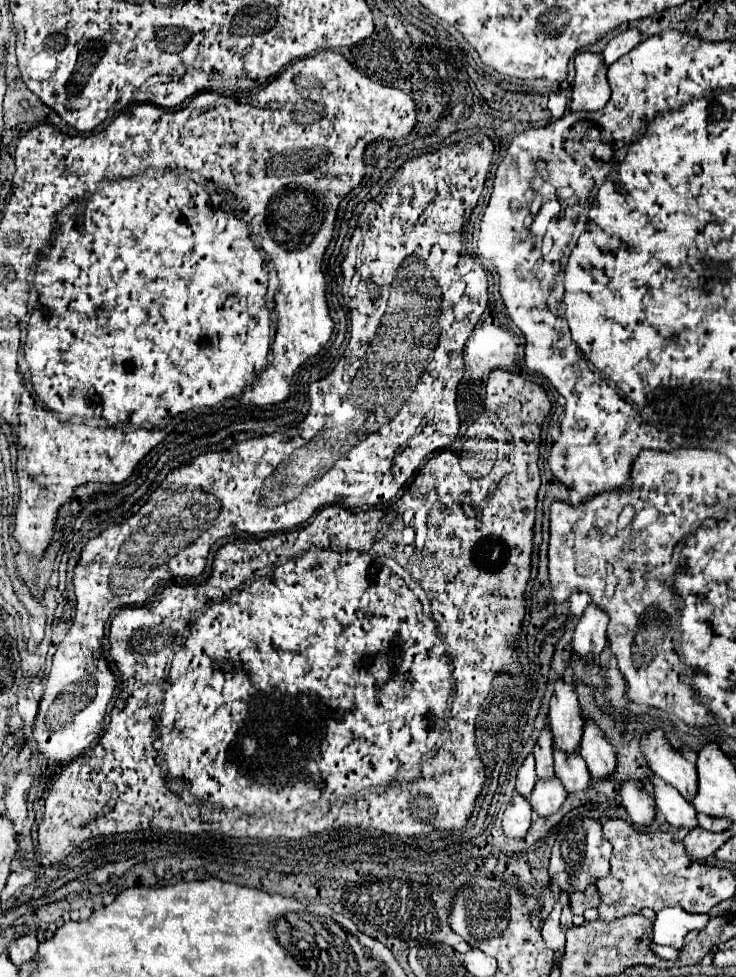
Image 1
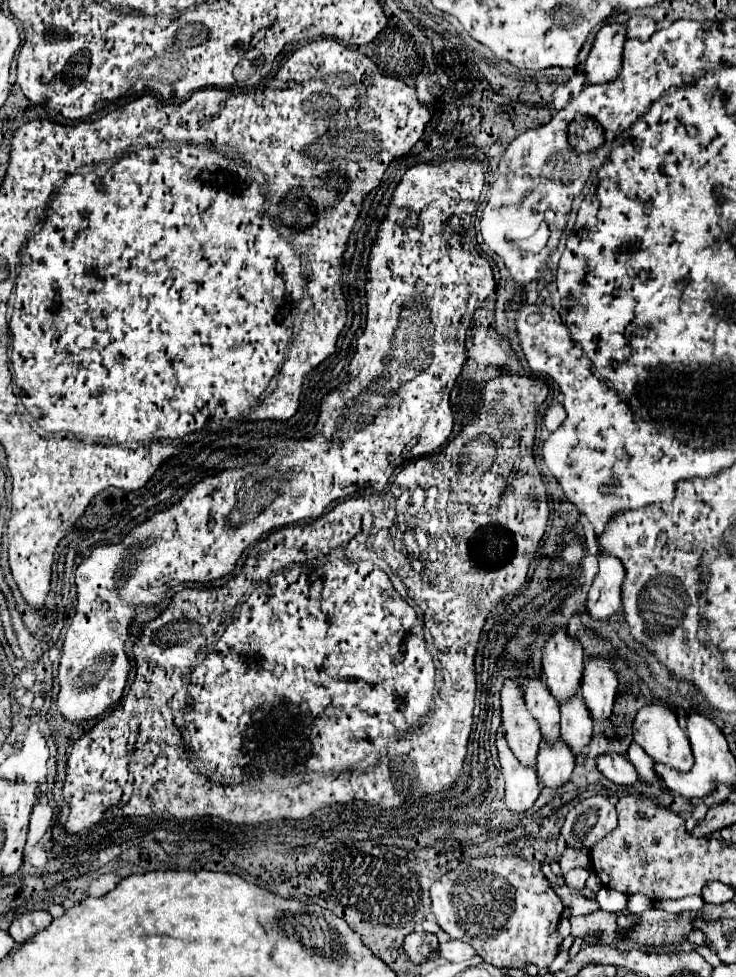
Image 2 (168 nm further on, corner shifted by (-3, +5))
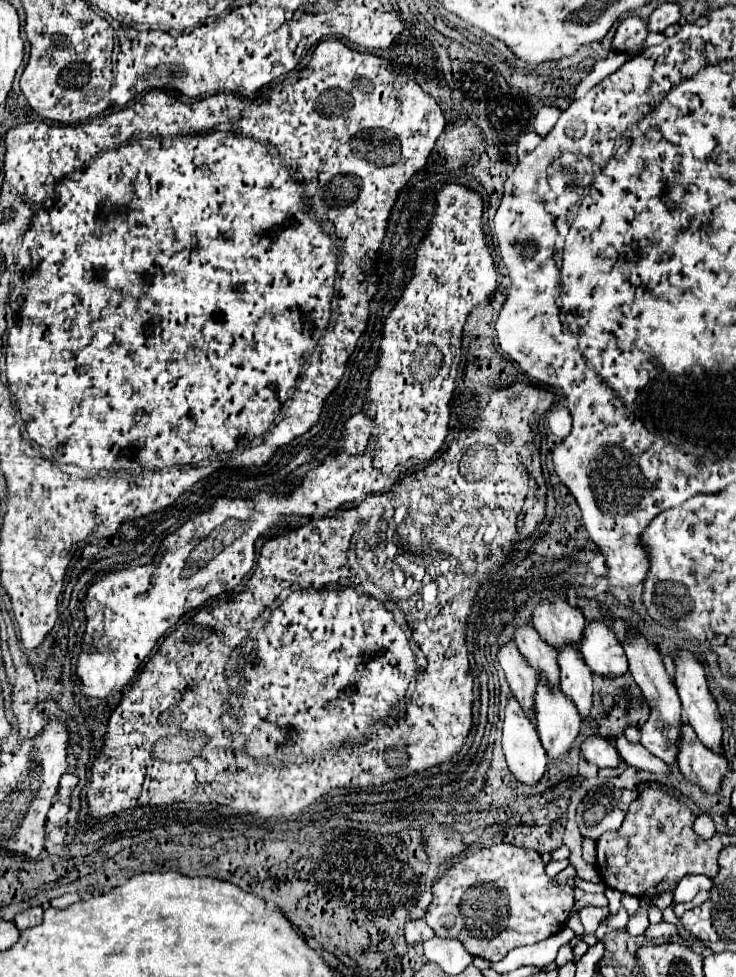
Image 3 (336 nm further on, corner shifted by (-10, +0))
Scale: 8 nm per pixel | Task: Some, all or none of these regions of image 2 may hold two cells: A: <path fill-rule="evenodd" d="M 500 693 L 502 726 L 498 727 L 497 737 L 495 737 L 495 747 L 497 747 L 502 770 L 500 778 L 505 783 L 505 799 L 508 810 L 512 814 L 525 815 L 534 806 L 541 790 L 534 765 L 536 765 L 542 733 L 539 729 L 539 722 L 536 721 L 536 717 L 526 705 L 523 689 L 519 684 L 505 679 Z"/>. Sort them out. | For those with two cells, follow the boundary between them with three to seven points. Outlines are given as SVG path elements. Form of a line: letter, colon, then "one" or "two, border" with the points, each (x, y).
A: two, border (502, 726), (507, 744), (514, 756), (523, 764), (533, 766)

